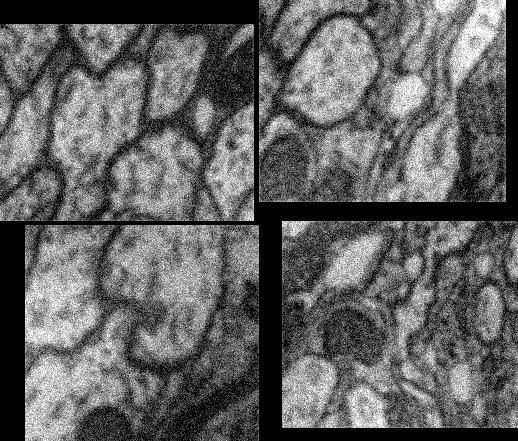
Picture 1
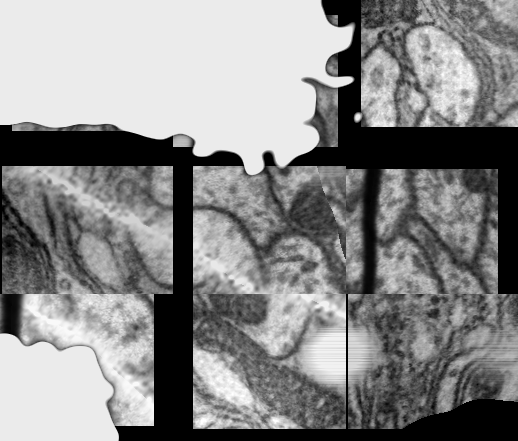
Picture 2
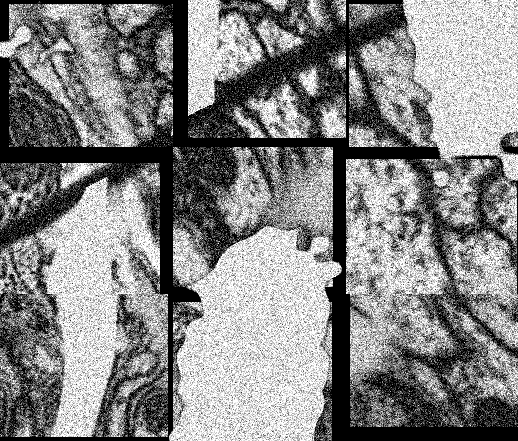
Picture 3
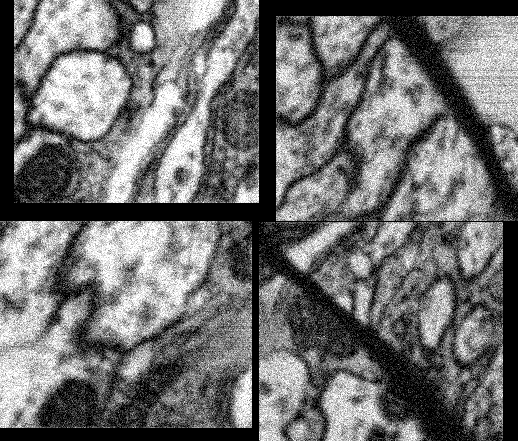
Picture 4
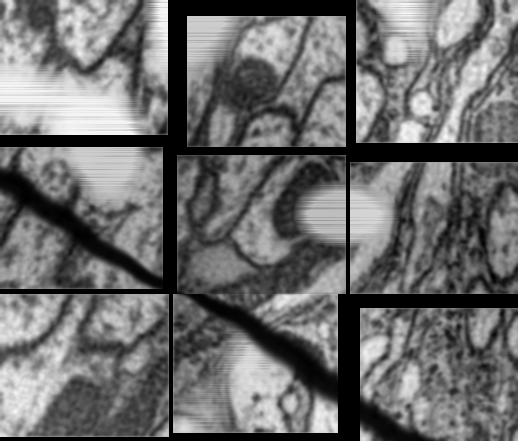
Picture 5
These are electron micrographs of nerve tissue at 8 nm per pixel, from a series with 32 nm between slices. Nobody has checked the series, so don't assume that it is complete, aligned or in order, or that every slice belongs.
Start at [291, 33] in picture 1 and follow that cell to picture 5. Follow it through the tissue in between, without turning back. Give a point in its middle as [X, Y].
[334, 47]

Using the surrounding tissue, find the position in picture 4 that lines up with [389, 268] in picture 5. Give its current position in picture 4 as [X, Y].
[354, 240]

